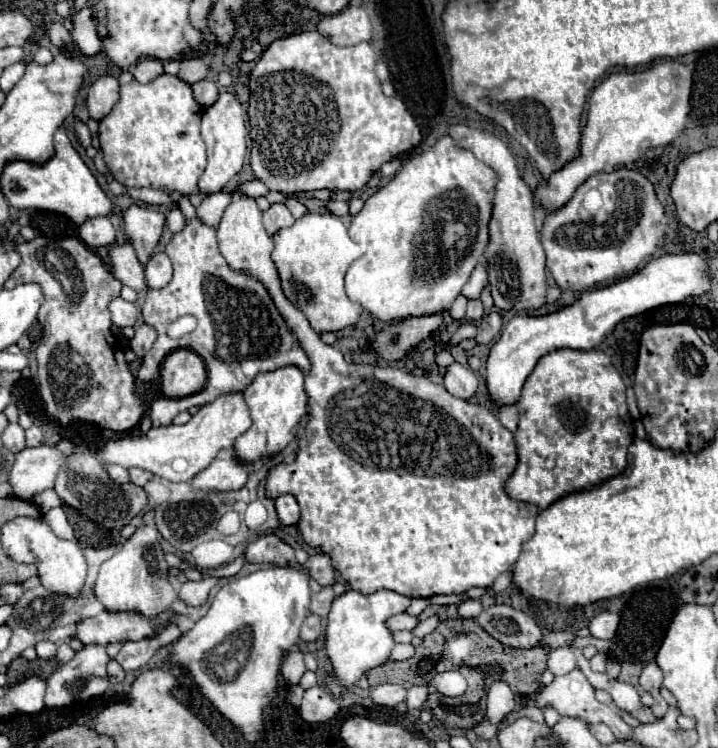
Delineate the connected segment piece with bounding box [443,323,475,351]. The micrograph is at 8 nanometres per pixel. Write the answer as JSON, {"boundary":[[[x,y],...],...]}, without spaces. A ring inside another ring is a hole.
{"boundary":[[[471,323],[461,325],[461,327],[457,329],[457,333],[443,345],[443,349],[445,349],[445,351],[451,351],[451,347],[459,345],[459,341],[461,341],[461,339],[467,339],[467,337],[475,337],[475,325],[471,325]]]}

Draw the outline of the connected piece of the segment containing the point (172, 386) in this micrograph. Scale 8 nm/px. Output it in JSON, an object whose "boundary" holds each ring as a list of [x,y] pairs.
{"boundary":[[[189,349],[173,351],[161,367],[161,393],[167,397],[187,397],[203,387],[205,377],[203,359],[197,353]]]}

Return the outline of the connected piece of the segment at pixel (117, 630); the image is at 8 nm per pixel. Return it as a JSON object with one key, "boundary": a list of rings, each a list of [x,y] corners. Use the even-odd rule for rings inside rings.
{"boundary":[[[99,613],[95,617],[81,619],[75,627],[75,639],[79,639],[83,645],[89,643],[115,643],[115,641],[139,641],[153,633],[155,623],[163,619],[177,619],[175,613],[163,613],[157,619],[145,619],[143,615],[135,613]]]}

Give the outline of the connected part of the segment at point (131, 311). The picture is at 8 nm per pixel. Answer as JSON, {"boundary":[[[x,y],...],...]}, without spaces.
{"boundary":[[[117,297],[117,299],[113,299],[111,303],[109,303],[109,313],[111,313],[111,321],[117,325],[117,327],[127,327],[127,325],[135,325],[135,321],[137,321],[137,307],[135,307],[135,303],[131,303],[131,301],[125,301],[125,299],[121,299],[121,297]]]}

